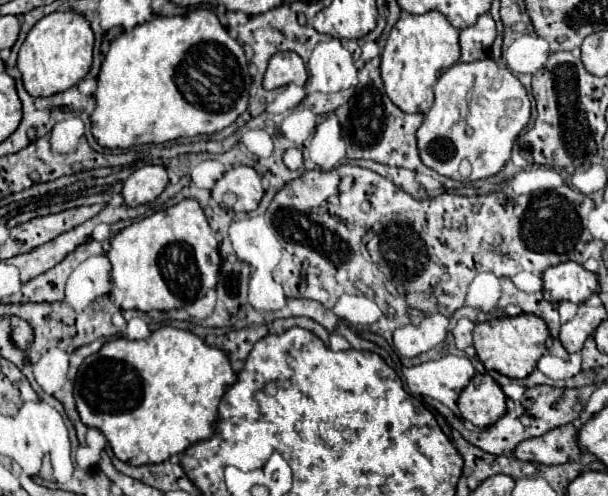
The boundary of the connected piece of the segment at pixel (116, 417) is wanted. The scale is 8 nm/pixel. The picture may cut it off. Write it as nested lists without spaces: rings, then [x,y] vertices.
[[[162,326],[154,330],[146,340],[116,338],[106,342],[96,354],[88,356],[78,370],[74,398],[82,422],[104,432],[114,456],[122,462],[142,466],[166,462],[170,460],[170,456],[184,452],[188,446],[212,438],[218,404],[224,392],[234,382],[236,372],[232,370],[232,364],[224,350],[208,346],[190,330]]]

